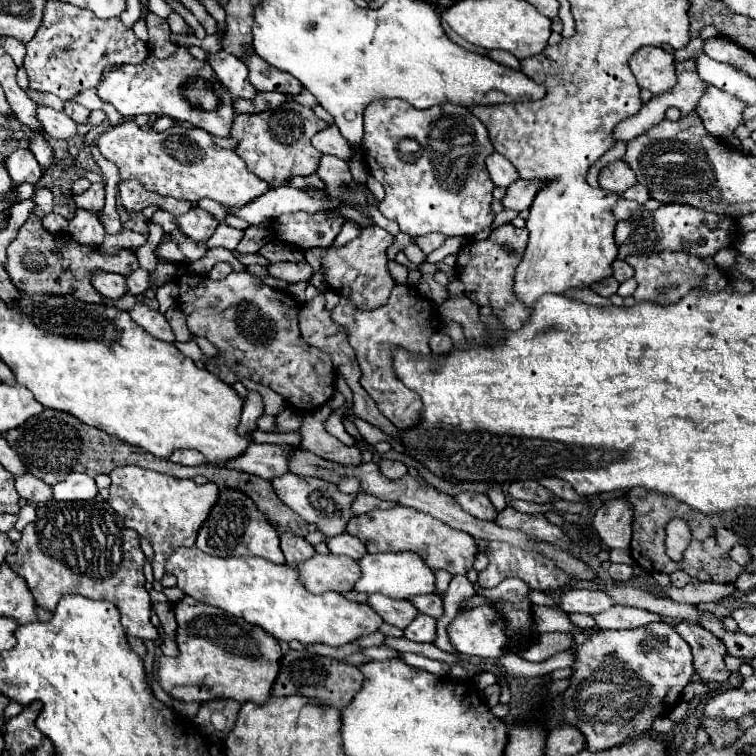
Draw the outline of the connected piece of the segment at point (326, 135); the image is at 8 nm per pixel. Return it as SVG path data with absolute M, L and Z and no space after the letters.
M329 125L327 129L315 133L315 137L311 139L311 145L321 153L331 153L341 159L351 157L351 147L345 141L345 137L339 133L339 129L335 129L335 125Z

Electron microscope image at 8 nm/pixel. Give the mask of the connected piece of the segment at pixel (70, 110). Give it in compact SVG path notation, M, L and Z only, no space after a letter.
M65 101L65 105L63 105L63 113L67 113L73 121L77 121L77 123L87 123L87 119L89 119L89 109L85 109L83 105L79 105L79 103L75 103L75 101Z

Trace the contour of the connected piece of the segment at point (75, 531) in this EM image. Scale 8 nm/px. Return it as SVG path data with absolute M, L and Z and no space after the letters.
M105 499L71 501L71 503L51 501L39 505L37 519L21 531L21 541L15 543L15 549L17 549L15 553L7 555L7 563L11 569L15 569L15 573L23 575L35 597L35 603L41 605L43 609L53 611L59 597L65 593L81 593L91 599L107 599L119 609L121 625L125 627L127 635L151 641L157 639L157 629L151 625L153 603L145 589L145 577L143 577L145 555L141 551L139 533L125 527L123 517L119 517L119 513L115 513L115 509L111 509L111 505Z

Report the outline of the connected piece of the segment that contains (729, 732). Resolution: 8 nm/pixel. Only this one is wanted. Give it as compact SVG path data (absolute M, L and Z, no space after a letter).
M703 719L701 725L709 733L711 743L717 745L717 747L731 745L741 735L741 729L737 729L737 721L709 721L709 719Z

